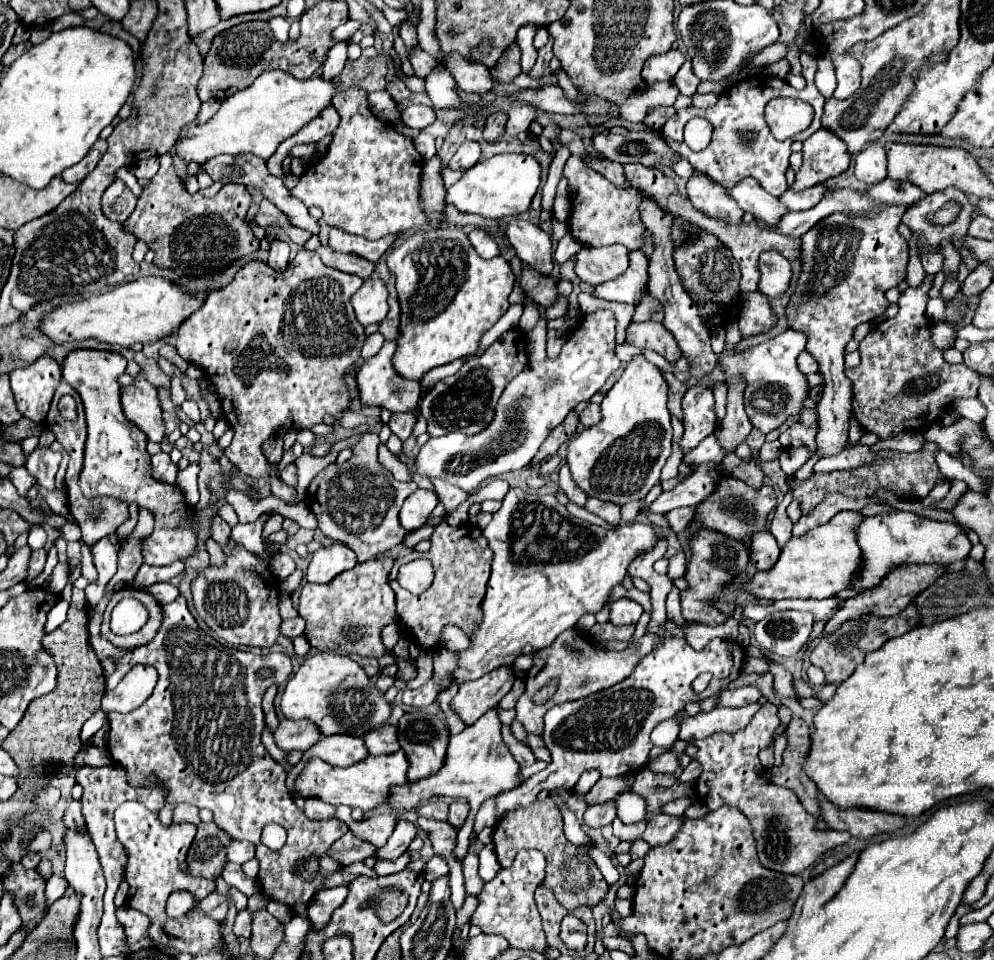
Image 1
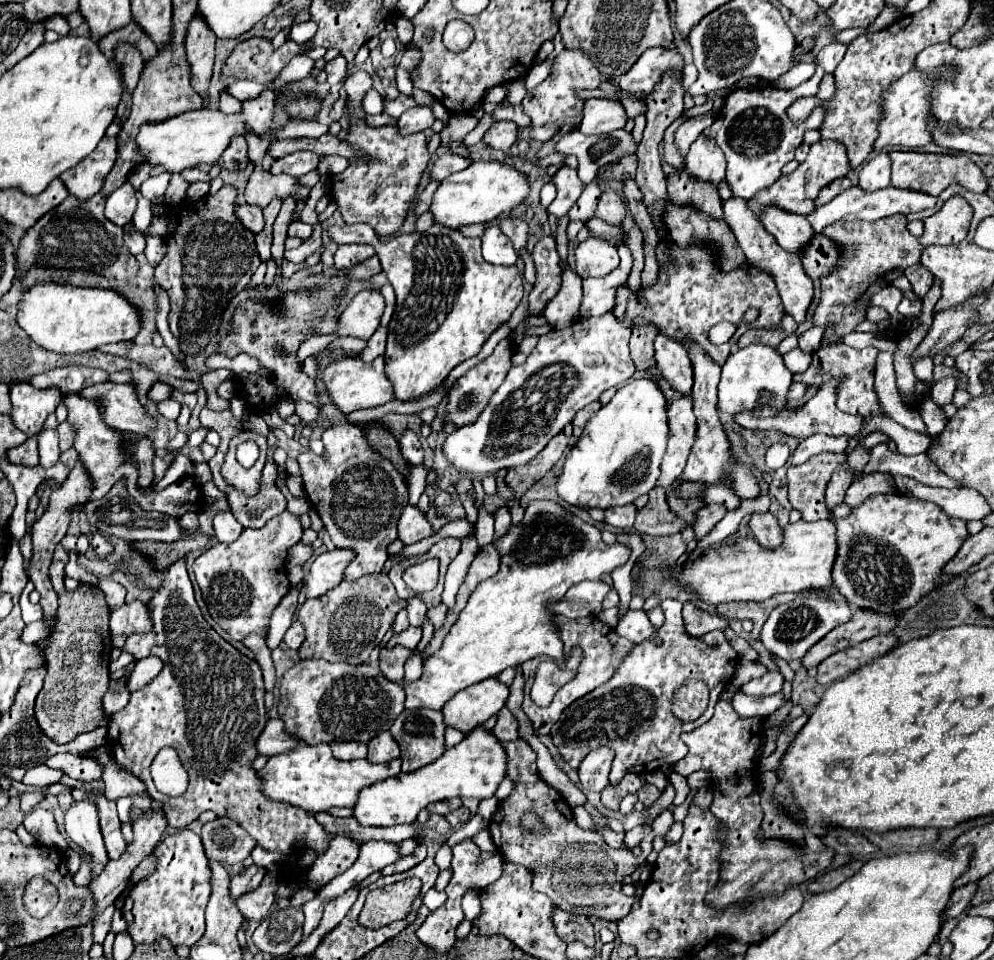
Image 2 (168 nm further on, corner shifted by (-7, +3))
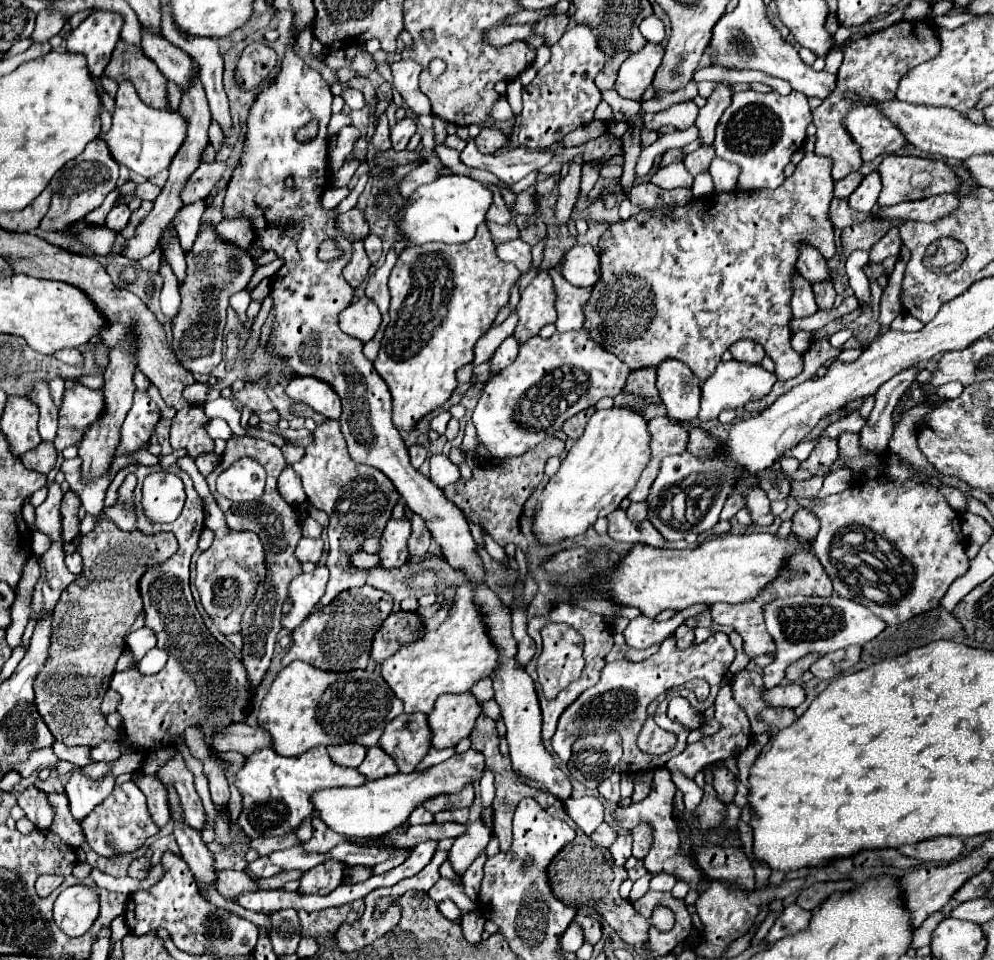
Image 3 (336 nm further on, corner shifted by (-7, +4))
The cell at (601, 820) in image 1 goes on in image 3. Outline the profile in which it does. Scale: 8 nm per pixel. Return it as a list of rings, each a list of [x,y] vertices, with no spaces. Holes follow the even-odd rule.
[[[613,773],[609,779],[605,779],[603,783],[599,783],[599,795],[603,799],[607,799],[609,803],[619,803],[619,783],[621,783],[621,775]]]

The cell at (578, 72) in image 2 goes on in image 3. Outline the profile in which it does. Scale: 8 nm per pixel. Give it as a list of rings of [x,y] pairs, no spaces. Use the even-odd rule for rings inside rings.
[[[575,25],[569,29],[559,43],[551,47],[551,61],[537,71],[537,77],[523,89],[523,113],[521,113],[521,125],[519,125],[519,143],[529,149],[545,149],[563,139],[563,135],[571,133],[573,129],[589,123],[593,119],[593,113],[597,105],[601,103],[601,91],[595,85],[595,75],[603,69],[605,55],[597,47],[597,39],[591,33],[587,25]]]

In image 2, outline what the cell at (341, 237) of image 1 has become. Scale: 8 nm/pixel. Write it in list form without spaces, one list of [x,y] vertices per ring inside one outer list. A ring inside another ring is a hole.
[[[347,244],[347,246],[339,246],[339,250],[335,254],[335,268],[339,272],[345,272],[345,270],[361,264],[363,260],[371,258],[373,254],[375,254],[375,250],[369,244]]]

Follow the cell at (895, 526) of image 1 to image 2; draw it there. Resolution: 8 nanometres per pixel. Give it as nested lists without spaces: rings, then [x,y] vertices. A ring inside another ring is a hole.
[[[873,494],[863,504],[855,506],[849,516],[833,518],[837,536],[837,556],[833,562],[833,586],[839,594],[857,608],[877,614],[901,614],[915,606],[931,590],[949,584],[953,576],[943,572],[945,564],[955,558],[961,544],[969,536],[965,520],[947,516],[937,504],[923,502],[903,494]]]

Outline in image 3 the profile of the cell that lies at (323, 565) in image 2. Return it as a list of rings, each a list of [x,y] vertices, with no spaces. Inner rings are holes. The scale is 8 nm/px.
[[[319,563],[313,573],[301,573],[291,581],[289,597],[293,601],[293,609],[287,617],[281,619],[283,629],[293,631],[315,609],[315,603],[319,603],[319,599],[323,597],[327,579],[329,579],[327,565]]]

